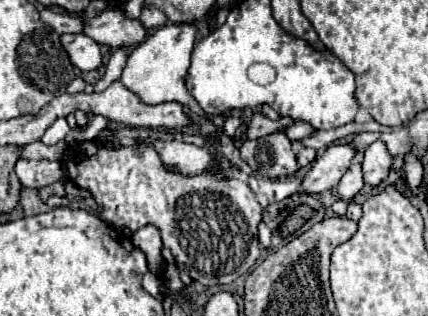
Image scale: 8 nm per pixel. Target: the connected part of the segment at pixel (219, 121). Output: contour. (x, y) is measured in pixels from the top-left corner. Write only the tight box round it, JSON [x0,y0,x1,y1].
[120,24,224,133]

